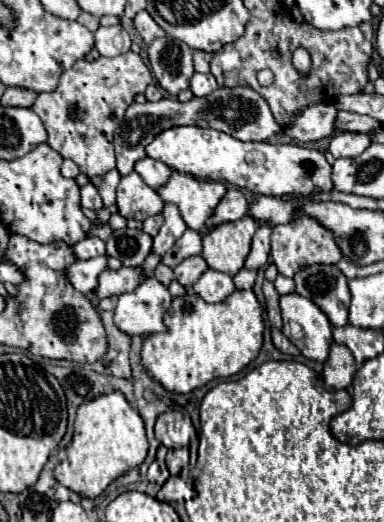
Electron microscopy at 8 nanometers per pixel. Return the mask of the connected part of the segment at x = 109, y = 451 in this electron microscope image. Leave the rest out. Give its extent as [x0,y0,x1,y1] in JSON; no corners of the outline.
[53,391,148,497]

